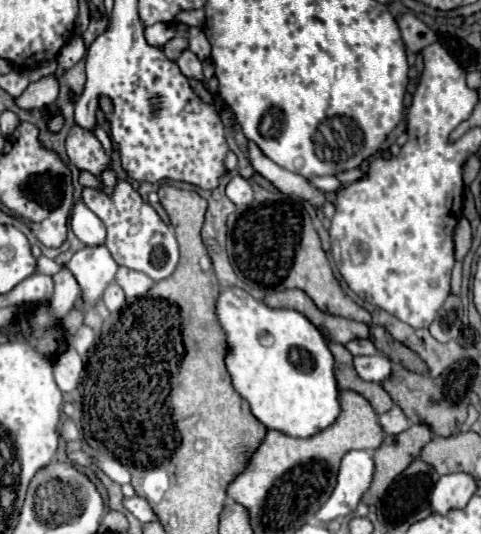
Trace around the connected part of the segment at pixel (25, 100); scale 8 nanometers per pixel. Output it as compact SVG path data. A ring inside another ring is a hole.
M46 75L28 85L28 89L16 97L16 107L20 109L40 109L54 103L58 97L58 81L54 75Z

